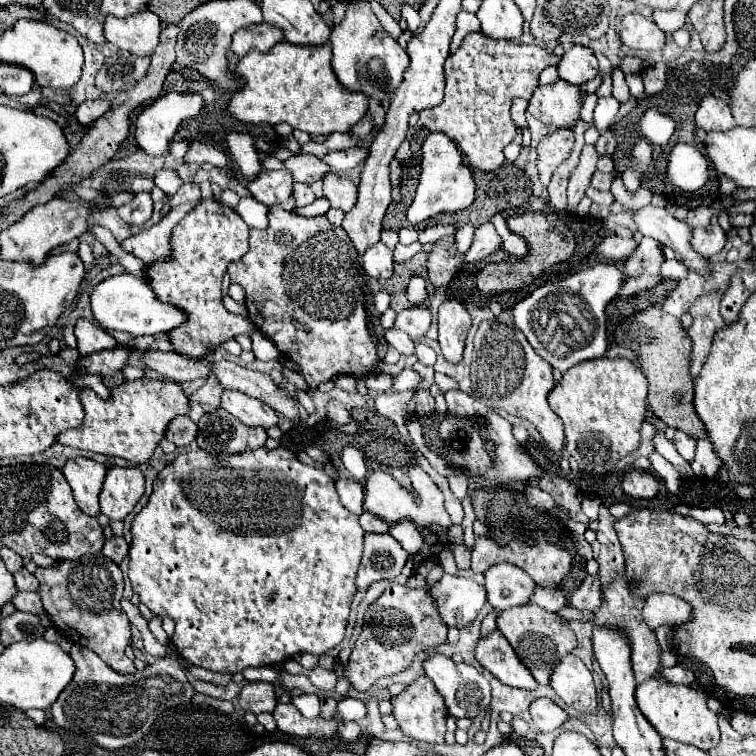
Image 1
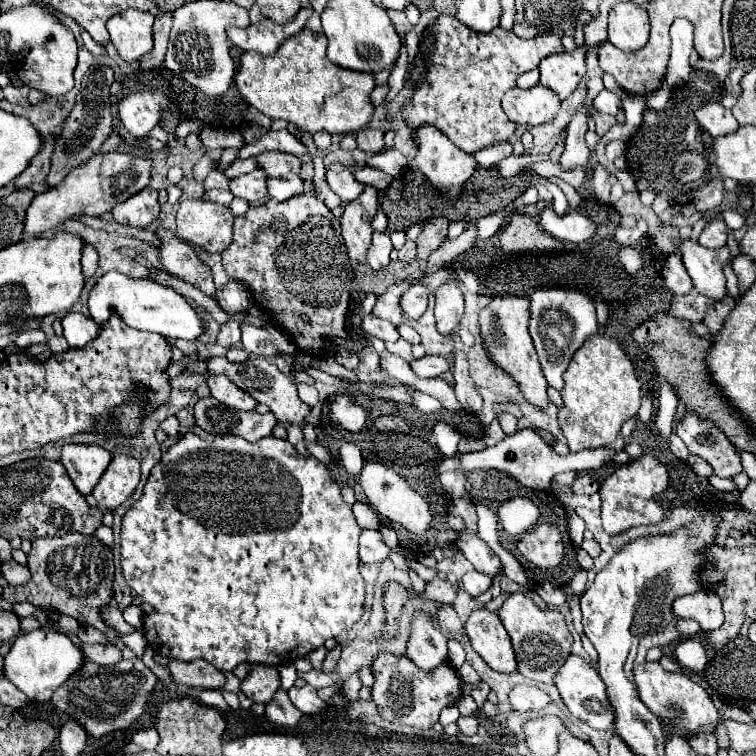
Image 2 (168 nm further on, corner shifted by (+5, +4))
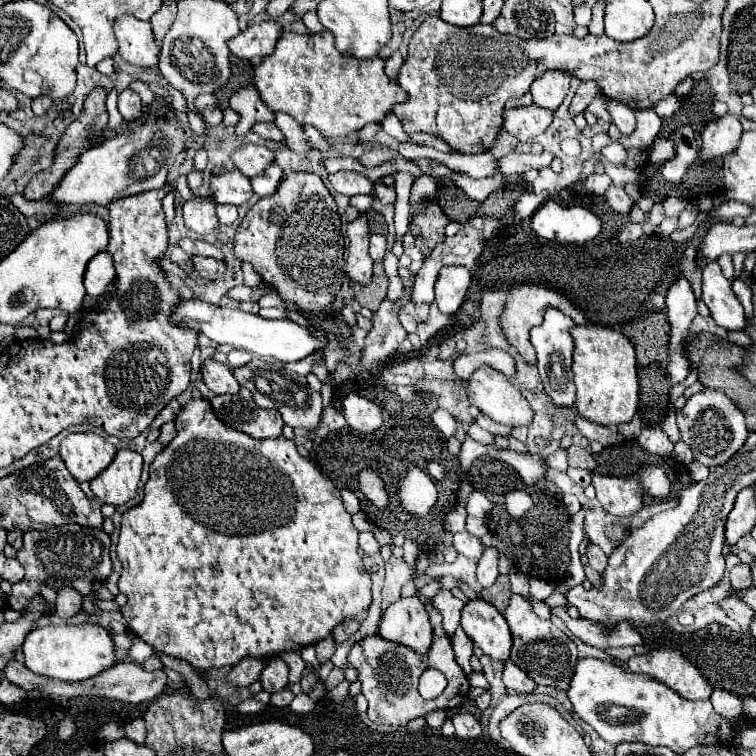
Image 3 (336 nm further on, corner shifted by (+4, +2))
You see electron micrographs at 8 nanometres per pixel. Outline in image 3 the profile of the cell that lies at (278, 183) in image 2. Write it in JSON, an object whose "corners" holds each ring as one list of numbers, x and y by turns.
{"corners":[[274,164,270,170,266,170,266,174,260,174,258,178,252,178,252,188,256,194,260,196,272,196,276,192,276,186,280,186,280,180,284,178,284,170]]}

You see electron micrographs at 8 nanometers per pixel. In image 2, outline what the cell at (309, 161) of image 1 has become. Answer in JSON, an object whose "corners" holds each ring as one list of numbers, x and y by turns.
{"corners":[[261,152,255,156,257,160,257,166,261,166,261,170,265,170,265,174,269,178,279,178,283,174,289,174,289,172,295,172,299,174,301,170,301,162,297,156,293,154,285,154,285,152]]}

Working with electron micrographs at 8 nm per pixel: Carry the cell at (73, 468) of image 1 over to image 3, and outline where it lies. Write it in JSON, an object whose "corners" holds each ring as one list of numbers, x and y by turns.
{"corners":[[68,434,60,444,60,458,78,482,92,482,112,462,116,448,102,436]]}

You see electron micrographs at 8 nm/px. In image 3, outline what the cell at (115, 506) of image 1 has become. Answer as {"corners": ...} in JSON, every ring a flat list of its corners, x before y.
{"corners":[[118,450,112,464,90,484,102,504,126,504,136,496,142,472,142,456,134,450]]}

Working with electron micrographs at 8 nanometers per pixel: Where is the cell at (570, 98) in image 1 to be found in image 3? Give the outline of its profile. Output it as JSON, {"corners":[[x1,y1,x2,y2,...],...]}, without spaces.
{"corners":[[536,104,504,110,504,130,514,134,520,142,536,138,550,126,550,122,552,122,552,112]]}

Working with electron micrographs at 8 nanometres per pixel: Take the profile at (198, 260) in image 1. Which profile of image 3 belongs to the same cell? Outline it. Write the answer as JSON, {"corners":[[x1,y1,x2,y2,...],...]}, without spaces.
{"corners":[[194,198,184,202,184,224,188,230,196,234,212,234,218,232,220,220,216,216,216,204]]}

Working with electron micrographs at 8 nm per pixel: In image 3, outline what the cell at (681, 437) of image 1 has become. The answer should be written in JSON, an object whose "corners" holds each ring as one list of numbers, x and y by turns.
{"corners":[[704,388,702,392,686,400,686,406,678,414,678,428,680,428,682,442,690,446,694,458,708,468,726,464,744,446,748,438,748,428,742,412,722,392,710,388]]}

